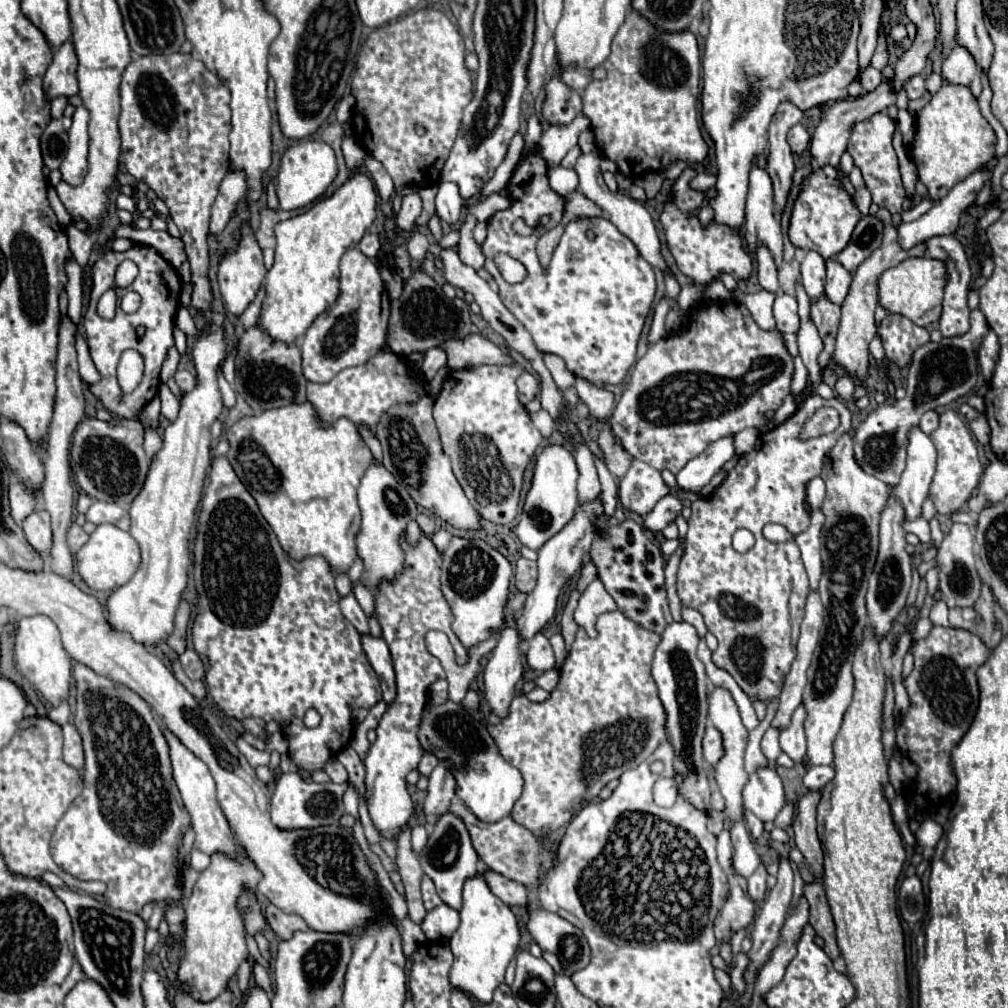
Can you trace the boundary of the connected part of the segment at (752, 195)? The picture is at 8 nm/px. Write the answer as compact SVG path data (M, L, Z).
M753 160L753 168L751 168L751 174L749 174L749 194L747 194L745 218L747 218L747 224L745 224L745 240L749 244L749 250L755 250L757 244L763 242L771 250L771 254L775 258L775 264L779 266L781 264L781 254L783 254L781 224L779 224L777 214L773 210L773 186L771 186L771 178L769 178L767 170L757 164L757 160Z

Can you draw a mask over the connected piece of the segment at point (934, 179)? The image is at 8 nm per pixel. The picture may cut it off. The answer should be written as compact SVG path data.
M943 84L917 116L917 132L911 144L911 160L931 200L941 200L957 182L995 156L995 132L981 116L977 100L967 86Z

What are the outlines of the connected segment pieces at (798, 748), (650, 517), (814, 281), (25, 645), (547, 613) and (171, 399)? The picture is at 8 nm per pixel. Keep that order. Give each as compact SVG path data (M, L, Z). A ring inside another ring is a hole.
M799 704L799 708L791 716L789 728L785 728L779 738L783 752L789 754L795 762L799 762L807 752L807 738L805 738L805 730L803 730L805 718L807 718L807 710L803 704Z
M667 494L665 498L661 498L657 502L657 506L645 516L643 520L643 526L653 530L653 532L659 532L663 530L669 522L673 522L679 514L681 514L681 508L683 508L683 502L679 496L673 496L673 494Z
M807 252L805 260L801 262L801 284L811 302L825 296L825 262L817 252Z
M45 616L21 618L15 630L15 658L19 672L43 694L47 702L59 706L71 690L71 658L67 656L57 626Z
M597 496L597 498L589 500L589 502L581 502L577 506L575 516L571 518L571 522L559 534L555 534L553 538L549 538L539 548L539 558L537 558L539 578L537 578L537 586L533 588L533 592L529 592L527 602L525 602L525 608L523 608L521 616L517 618L517 628L519 628L521 636L523 636L523 640L535 636L547 624L547 620L551 620L555 616L559 590L583 566L583 560L589 554L593 540L597 538L595 520L601 518L601 516L603 516L603 500L601 500L601 496Z
M161 384L159 388L159 398L161 398L161 414L173 422L179 414L179 400L171 394L171 390L167 388L167 384Z

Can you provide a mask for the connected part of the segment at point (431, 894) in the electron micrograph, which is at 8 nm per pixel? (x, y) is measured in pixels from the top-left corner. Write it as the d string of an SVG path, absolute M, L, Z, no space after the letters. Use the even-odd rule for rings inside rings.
M423 876L423 880L421 880L421 892L423 892L423 902L425 902L427 910L431 910L433 906L441 904L441 898L439 898L439 894L435 890L435 884L433 884L433 880L429 876Z

